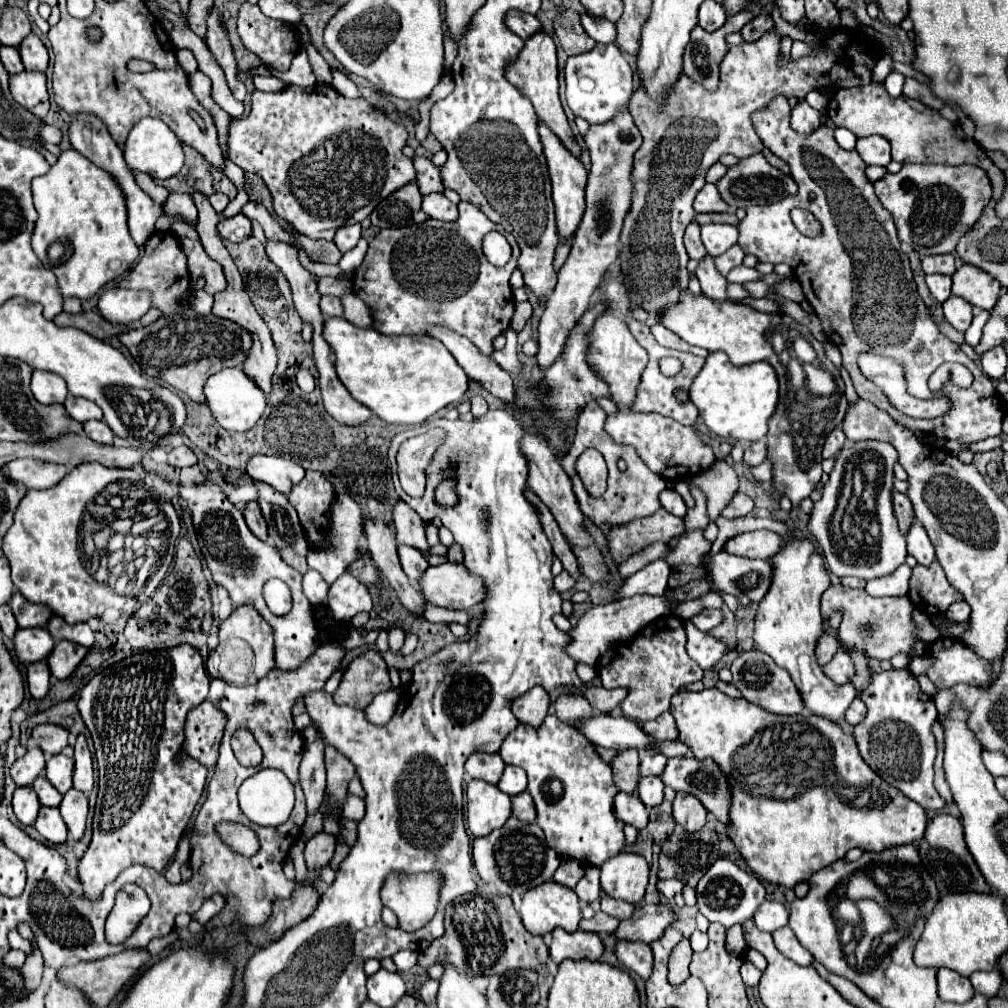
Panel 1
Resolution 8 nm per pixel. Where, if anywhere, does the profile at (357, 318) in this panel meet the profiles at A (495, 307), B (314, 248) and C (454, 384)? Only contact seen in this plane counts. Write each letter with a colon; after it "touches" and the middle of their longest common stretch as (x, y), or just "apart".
A: touches (364, 303)
B: apart
C: touches (354, 324)

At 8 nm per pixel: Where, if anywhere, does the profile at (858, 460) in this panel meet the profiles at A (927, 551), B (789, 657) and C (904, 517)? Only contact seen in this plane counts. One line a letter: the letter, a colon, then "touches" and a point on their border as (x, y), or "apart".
A: touches (906, 545)
B: touches (818, 547)
C: touches (896, 515)

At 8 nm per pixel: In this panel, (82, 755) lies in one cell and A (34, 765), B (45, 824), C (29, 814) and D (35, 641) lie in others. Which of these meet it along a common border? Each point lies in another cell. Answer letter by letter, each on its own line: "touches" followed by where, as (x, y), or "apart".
A: apart
B: apart
C: apart
D: apart

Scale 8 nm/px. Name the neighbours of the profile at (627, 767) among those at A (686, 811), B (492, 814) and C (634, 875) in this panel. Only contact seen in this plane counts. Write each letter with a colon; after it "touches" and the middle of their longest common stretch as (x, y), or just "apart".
A: apart
B: apart
C: apart

